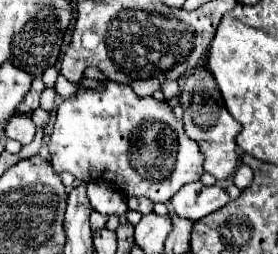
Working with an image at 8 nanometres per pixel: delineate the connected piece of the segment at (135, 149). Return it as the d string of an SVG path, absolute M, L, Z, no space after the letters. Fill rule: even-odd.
M102 81L102 89L80 89L76 95L64 99L56 113L56 123L50 135L50 155L52 155L52 167L54 171L68 171L80 181L108 181L114 183L118 189L124 189L130 197L148 197L152 203L168 203L174 193L190 183L198 181L204 173L202 169L202 153L198 145L184 133L182 121L174 117L174 111L168 103L160 103L154 97L138 97L130 87L114 81ZM164 139L176 139L176 145L170 149L176 157L174 171L168 179L152 179L148 177L148 171L152 167L158 167L164 157L168 155L164 151Z

